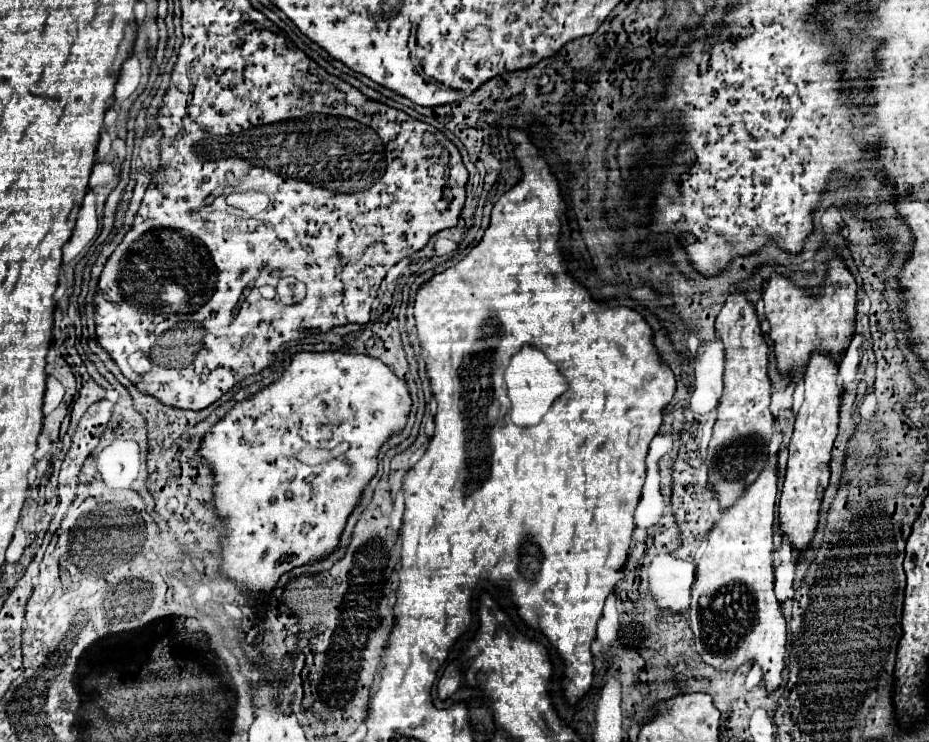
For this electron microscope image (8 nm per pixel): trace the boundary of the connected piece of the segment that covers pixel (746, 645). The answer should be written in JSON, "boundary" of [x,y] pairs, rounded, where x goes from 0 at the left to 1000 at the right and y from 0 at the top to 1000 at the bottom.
{"boundary":[[[826,627],[821,632],[821,637],[817,640],[817,646],[800,662],[800,667],[793,673],[793,678],[776,694],[774,708],[761,721],[759,743],[757,743],[755,753],[750,756],[750,780],[748,780],[746,794],[744,794],[744,823],[742,823],[742,842],[746,848],[746,872],[755,883],[755,888],[772,904],[791,904],[802,894],[815,894],[821,904],[821,923],[823,923],[826,934],[834,934],[843,920],[841,907],[845,902],[845,867],[847,867],[845,832],[841,826],[841,815],[836,813],[836,805],[834,805],[834,796],[832,796],[832,697],[834,697],[832,689],[834,689],[834,673],[836,673],[836,640],[832,637],[830,627]]]}

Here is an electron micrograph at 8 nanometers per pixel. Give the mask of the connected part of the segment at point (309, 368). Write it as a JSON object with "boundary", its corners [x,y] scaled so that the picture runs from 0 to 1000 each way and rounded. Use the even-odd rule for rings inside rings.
{"boundary":[[[326,473],[313,481],[311,495],[298,513],[268,538],[253,543],[253,549],[219,586],[214,613],[231,643],[229,681],[234,697],[240,699],[236,718],[236,770],[240,778],[259,786],[259,796],[279,834],[285,829],[285,807],[305,772],[346,756],[363,740],[376,694],[386,681],[395,651],[406,637],[408,605],[414,594],[434,581],[440,554],[442,532],[438,516],[410,484],[369,473]],[[333,605],[352,608],[356,619],[352,624],[330,627]]]}

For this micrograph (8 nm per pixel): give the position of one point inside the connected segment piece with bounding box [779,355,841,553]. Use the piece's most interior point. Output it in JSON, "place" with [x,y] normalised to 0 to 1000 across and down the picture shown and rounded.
{"place":[870,635]}

